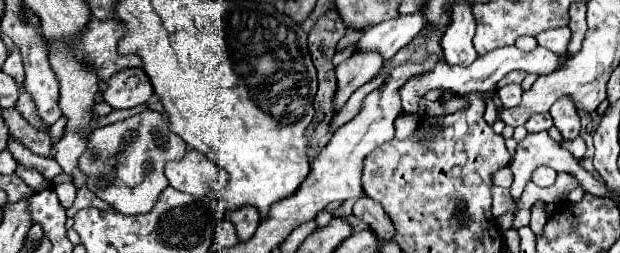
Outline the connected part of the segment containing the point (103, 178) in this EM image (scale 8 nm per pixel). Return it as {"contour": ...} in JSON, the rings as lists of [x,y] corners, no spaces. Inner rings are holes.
{"contour":[[[146,110],[142,114],[126,118],[122,122],[114,122],[114,124],[96,128],[90,134],[88,152],[84,152],[84,156],[80,158],[80,168],[84,168],[84,172],[88,176],[88,190],[92,190],[98,198],[110,202],[122,214],[146,214],[154,208],[154,204],[158,202],[164,188],[168,188],[168,178],[164,176],[164,164],[182,160],[186,150],[188,148],[180,140],[180,136],[176,136],[170,130],[166,116],[160,112],[154,112],[154,110]],[[130,146],[144,146],[144,152],[146,152],[146,160],[144,160],[146,176],[144,176],[144,182],[138,184],[136,188],[126,186],[116,174],[118,158]]]}

